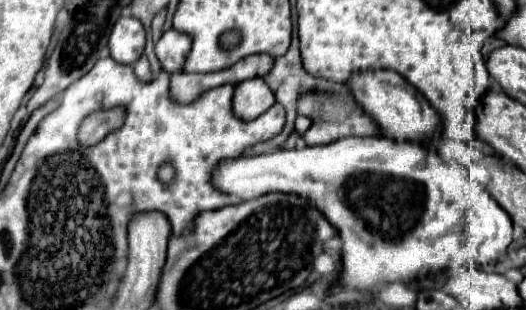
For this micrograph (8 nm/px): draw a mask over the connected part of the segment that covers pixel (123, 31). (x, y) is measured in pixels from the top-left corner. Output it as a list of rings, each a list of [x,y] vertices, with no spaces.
[[[120,17],[108,41],[110,57],[118,63],[132,65],[144,53],[144,27],[136,17]]]

